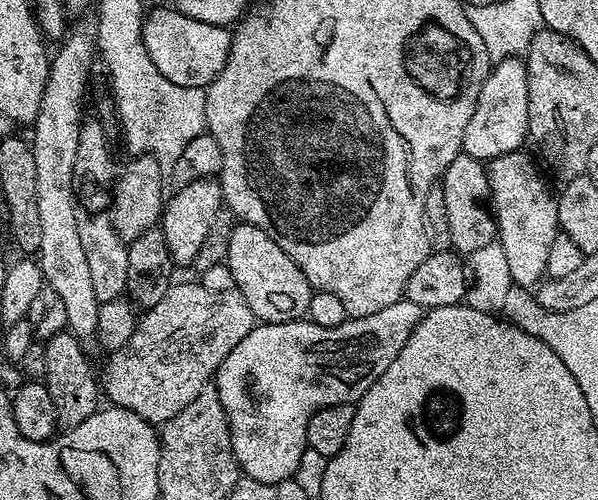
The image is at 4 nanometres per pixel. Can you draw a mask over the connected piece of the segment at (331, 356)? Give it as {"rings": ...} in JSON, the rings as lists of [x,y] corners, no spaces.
{"rings":[[[401,300],[390,304],[390,308],[382,308],[382,312],[374,312],[370,316],[362,316],[361,318],[348,317],[345,322],[338,324],[338,328],[322,328],[322,324],[314,324],[307,320],[256,324],[251,332],[238,341],[234,350],[226,356],[221,366],[216,370],[214,379],[215,392],[222,400],[222,406],[228,417],[230,444],[234,448],[234,456],[236,457],[236,463],[240,466],[241,475],[258,480],[262,484],[278,484],[279,482],[295,479],[298,460],[302,460],[302,452],[308,449],[306,428],[310,424],[312,414],[322,408],[351,406],[359,402],[360,397],[370,388],[370,384],[374,384],[374,380],[378,380],[378,376],[382,376],[382,372],[386,372],[386,368],[390,368],[391,362],[398,357],[398,352],[402,352],[402,347],[406,345],[406,340],[410,340],[410,332],[414,332],[414,328],[420,322],[421,317],[422,311],[418,304]]]}

